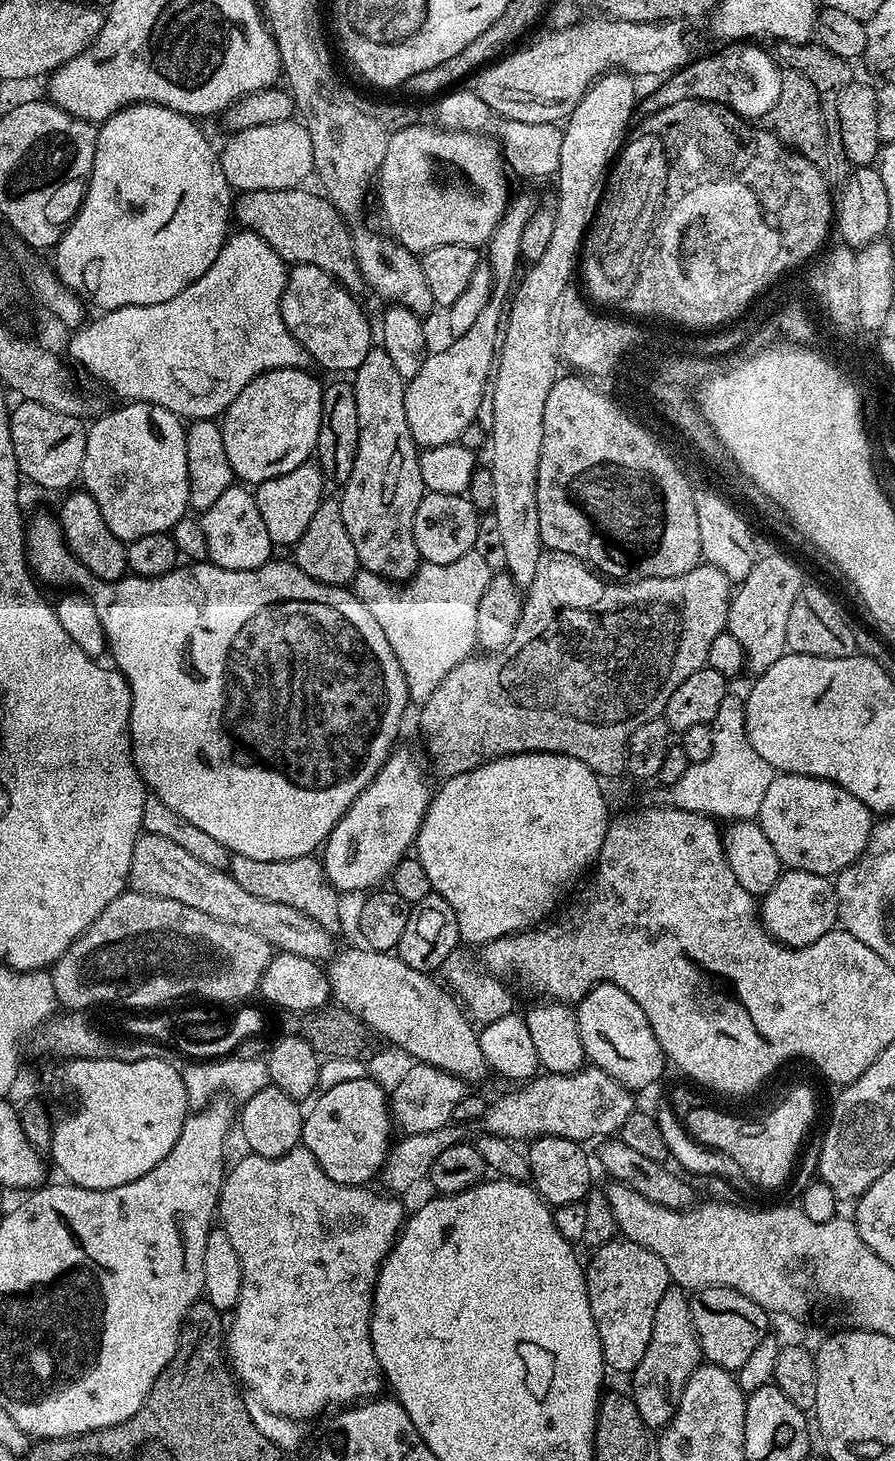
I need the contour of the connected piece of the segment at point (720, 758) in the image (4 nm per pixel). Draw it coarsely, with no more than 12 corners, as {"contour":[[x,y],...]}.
{"contour":[[743,695],[722,698],[713,753],[673,807],[751,820],[776,771],[750,745]]}

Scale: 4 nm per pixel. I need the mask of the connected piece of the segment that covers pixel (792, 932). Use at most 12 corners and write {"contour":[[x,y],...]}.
{"contour":[[785,869],[761,899],[764,928],[792,948],[839,921],[826,876]]}

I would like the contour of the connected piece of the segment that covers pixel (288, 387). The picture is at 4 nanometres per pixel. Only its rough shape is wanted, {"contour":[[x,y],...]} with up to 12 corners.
{"contour":[[263,372],[219,421],[248,486],[313,459],[324,384]]}

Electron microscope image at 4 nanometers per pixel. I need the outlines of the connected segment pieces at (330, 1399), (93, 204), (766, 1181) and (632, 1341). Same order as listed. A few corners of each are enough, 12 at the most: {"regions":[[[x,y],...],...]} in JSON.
{"regions":[[[303,1146],[244,1154],[226,1356],[293,1422],[379,1397],[406,1211]],[[193,117],[99,125],[56,275],[100,310],[214,266],[234,190]],[[796,1088],[765,1120],[705,1106],[683,1125],[749,1185],[788,1180],[816,1116]],[[617,1238],[587,1261],[605,1365],[631,1374],[670,1283],[646,1246]]]}

